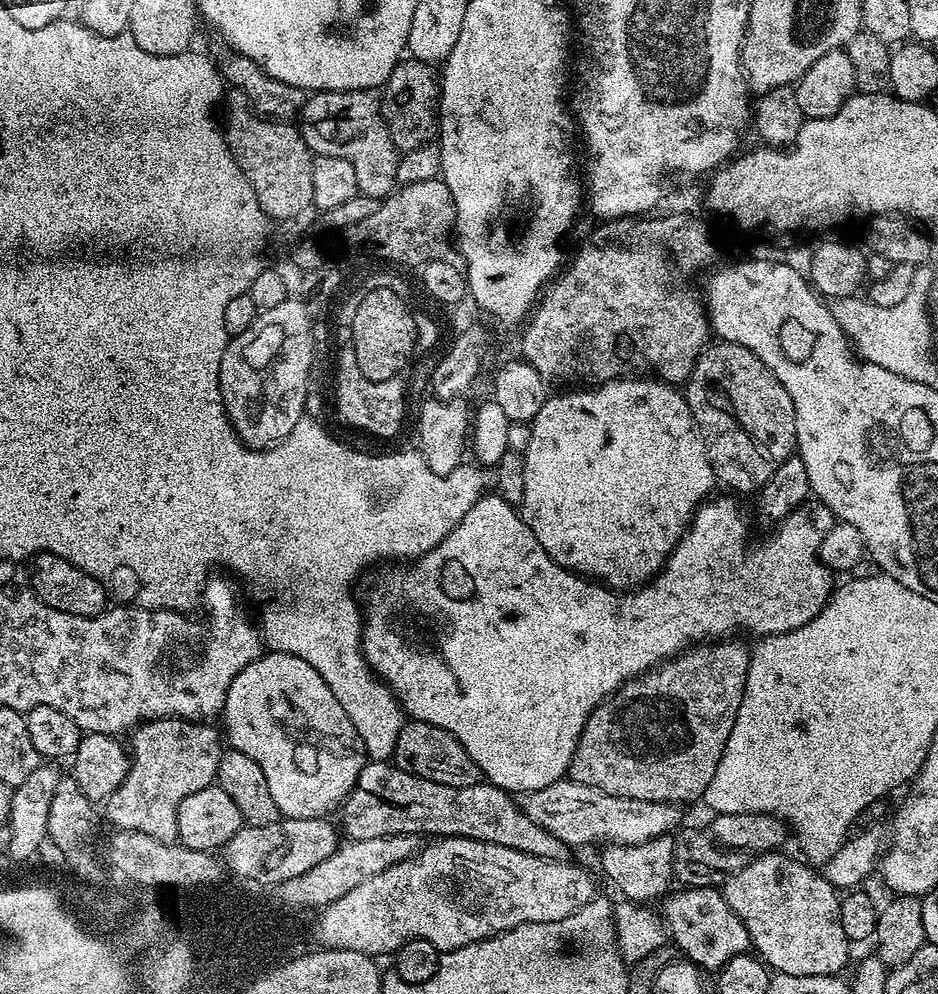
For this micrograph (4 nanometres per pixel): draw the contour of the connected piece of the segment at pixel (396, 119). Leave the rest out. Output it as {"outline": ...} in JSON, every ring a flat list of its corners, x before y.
{"outline":[[413,58,401,59,390,78,382,85,380,113,386,122,386,130,390,130,390,142,394,142,397,152,403,154,415,148,427,145,438,132,438,76,433,65,424,64]]}

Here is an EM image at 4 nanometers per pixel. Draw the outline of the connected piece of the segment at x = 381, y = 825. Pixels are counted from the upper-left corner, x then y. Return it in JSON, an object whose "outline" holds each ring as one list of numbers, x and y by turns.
{"outline":[[389,761,365,763,358,782,341,805,341,814,343,833,351,841,406,833,419,836,430,834,432,838,462,836,489,844,510,846,510,850,522,850,547,860,569,859,569,845,563,844,560,839,534,823,504,788,485,780,474,786,446,787,407,774]]}

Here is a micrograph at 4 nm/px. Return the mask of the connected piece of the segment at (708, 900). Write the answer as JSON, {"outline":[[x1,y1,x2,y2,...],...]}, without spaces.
{"outline":[[685,887,677,891,663,897,658,916,671,943,673,940,684,951,681,953,697,968,719,970,726,962,730,962,730,958,743,956,749,951,750,941,746,926,740,921,738,914,734,914,730,900,720,893,722,891,719,887]]}

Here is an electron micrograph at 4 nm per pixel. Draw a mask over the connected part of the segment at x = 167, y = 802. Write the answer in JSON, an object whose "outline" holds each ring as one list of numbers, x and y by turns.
{"outline":[[167,716,164,720,147,720,146,723,139,725,139,727,131,733,131,736,133,736,132,744,130,743,130,763,128,765,128,773,122,782,122,786,118,786,118,790,114,790,114,794,109,796,106,801,106,807,108,807,108,820,113,824,111,826,113,829,150,834,150,838,158,838,167,844,171,844,176,840,176,835,178,834,178,806,182,806,182,800,186,798,188,794,194,790,202,790,206,786,210,786,216,778,216,771,218,770,218,762,220,761,220,753,222,751,222,736,219,731,216,733,212,727,213,725,208,722,182,720,175,716]]}

